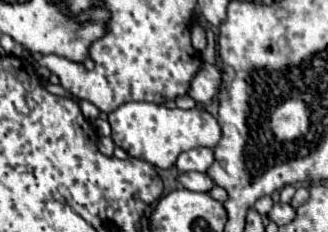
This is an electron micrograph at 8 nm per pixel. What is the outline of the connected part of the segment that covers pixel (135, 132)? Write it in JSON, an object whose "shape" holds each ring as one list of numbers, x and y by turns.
{"shape":[[133,101,111,111,109,125,111,125,111,139,117,147,125,149,131,157,143,159,159,169,171,169,179,153,183,151,189,151,193,147,213,149,221,139,221,127,217,119,203,107,169,109,159,103]]}

